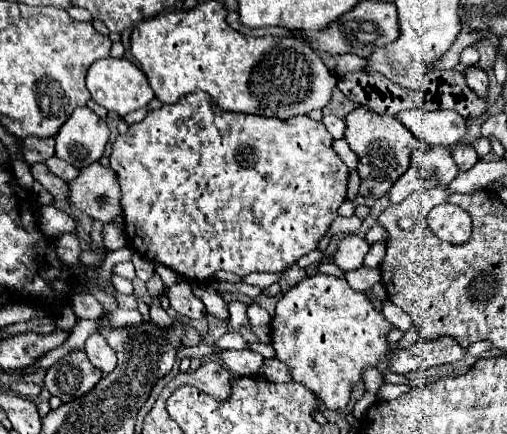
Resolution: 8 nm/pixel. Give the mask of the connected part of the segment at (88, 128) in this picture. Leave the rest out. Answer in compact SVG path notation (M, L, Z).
M79 107L59 129L55 137L55 155L77 169L83 169L99 161L107 141L107 123L89 107Z

